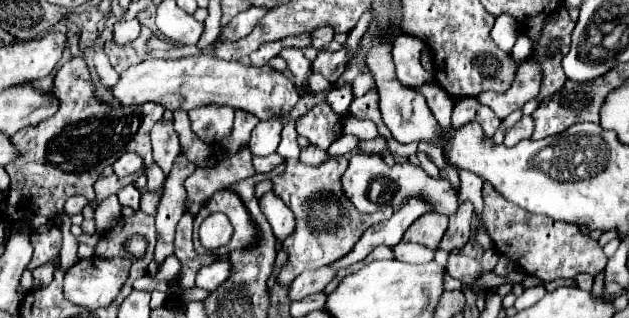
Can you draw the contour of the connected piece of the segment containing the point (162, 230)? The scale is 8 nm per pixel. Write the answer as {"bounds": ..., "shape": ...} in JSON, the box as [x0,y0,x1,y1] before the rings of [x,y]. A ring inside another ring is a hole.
{"bounds":[155,149,195,263],"shape":[[[183,149],[179,151],[171,173],[165,179],[165,191],[157,205],[155,227],[157,227],[157,245],[155,245],[155,261],[163,263],[165,257],[173,253],[173,231],[177,227],[177,219],[185,213],[187,191],[185,179],[195,171],[195,165],[187,159]]]}

